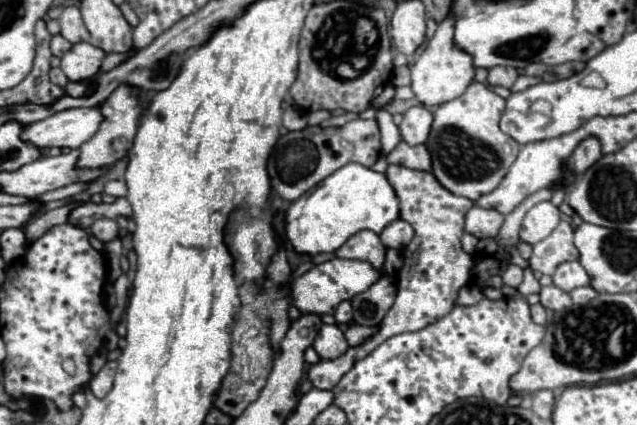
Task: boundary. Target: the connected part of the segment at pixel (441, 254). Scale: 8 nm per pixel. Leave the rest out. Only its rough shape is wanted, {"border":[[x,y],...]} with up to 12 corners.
{"border":[[388,165],[400,219],[398,295],[380,329],[308,369],[330,391],[382,341],[442,319],[470,283],[474,205],[430,171]]}

